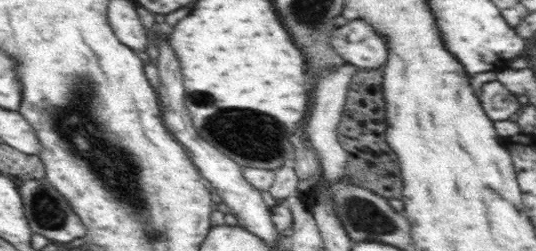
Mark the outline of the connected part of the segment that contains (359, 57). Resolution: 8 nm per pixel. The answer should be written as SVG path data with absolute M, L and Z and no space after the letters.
M364 18L349 20L333 30L335 52L357 69L379 69L388 62L389 49L375 27Z

